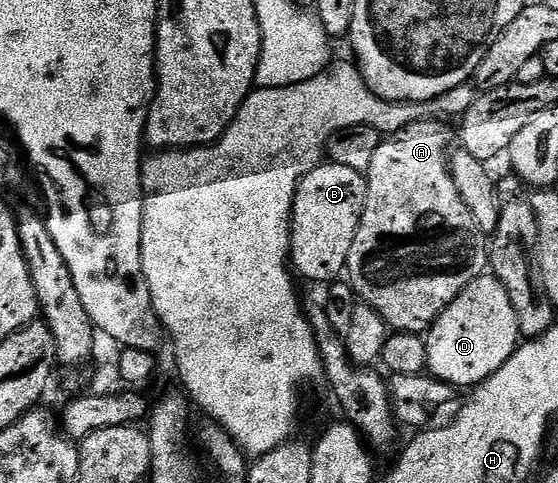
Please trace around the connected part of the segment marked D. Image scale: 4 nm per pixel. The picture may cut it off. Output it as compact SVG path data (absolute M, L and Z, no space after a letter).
M491 276L476 278L464 291L440 313L432 329L427 331L426 341L428 345L427 373L440 384L449 382L452 386L468 386L475 388L485 382L510 356L517 346L521 345L520 329L518 320L514 316L514 304L510 304L510 296L506 296L506 288L498 279Z

